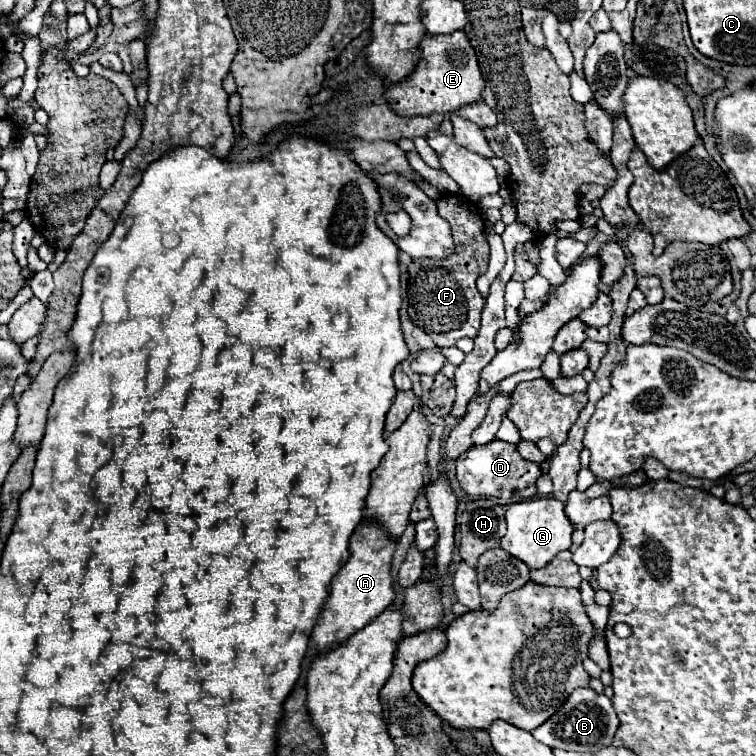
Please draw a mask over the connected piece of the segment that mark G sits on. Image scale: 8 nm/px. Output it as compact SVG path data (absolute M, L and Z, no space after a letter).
M538 496L538 498L528 498L522 502L510 504L506 512L506 524L508 524L508 530L502 536L500 546L508 554L524 560L528 568L546 566L558 552L568 550L572 544L574 526L564 514L564 504L560 500L554 500L552 496Z

